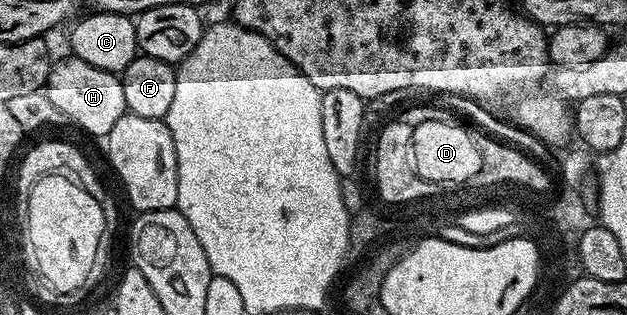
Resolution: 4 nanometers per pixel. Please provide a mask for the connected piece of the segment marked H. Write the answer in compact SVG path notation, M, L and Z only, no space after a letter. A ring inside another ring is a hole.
M70 55L67 58L67 61L55 60L51 64L45 95L53 107L65 115L67 122L75 121L84 132L98 139L105 138L112 127L116 127L116 119L127 112L121 80L108 71L100 71L100 67L92 67L92 63L84 63L79 57Z

